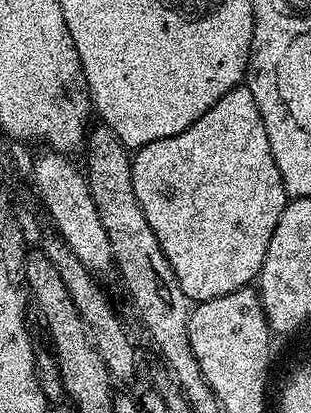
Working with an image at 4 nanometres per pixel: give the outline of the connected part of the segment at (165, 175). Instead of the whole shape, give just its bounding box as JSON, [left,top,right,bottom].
[131,86,287,302]

